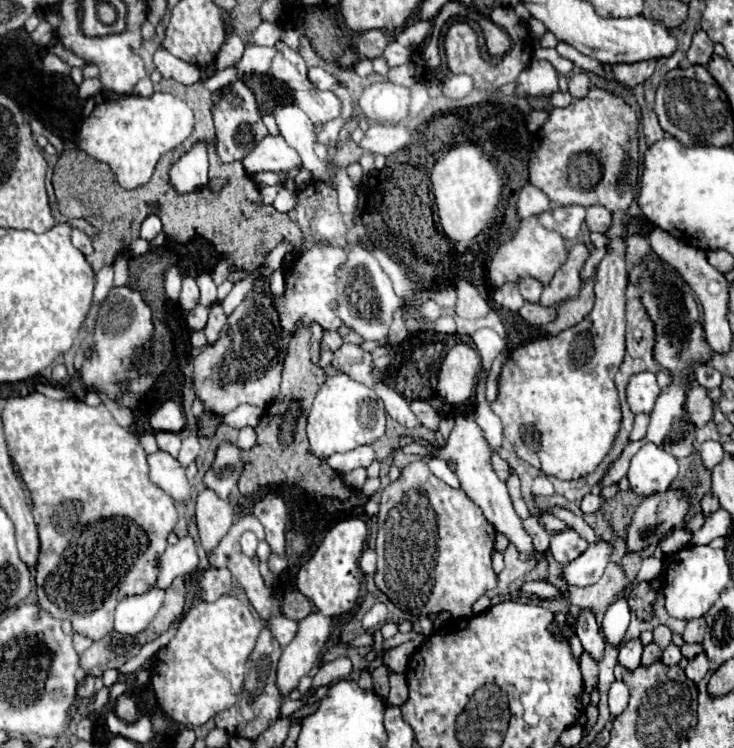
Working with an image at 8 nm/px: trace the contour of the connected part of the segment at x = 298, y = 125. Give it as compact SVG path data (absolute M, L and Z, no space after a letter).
M288 103L278 105L274 109L274 117L284 141L302 157L304 169L310 169L314 179L320 179L332 187L330 171L326 169L328 149L316 143L316 137L312 133L312 121L308 119L308 115L304 115L304 111L300 111L300 107L296 107L294 103Z

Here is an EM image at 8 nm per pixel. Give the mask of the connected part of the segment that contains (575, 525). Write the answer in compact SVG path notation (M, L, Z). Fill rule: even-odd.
M548 507L546 509L546 513L552 513L554 517L558 517L558 519L562 519L568 527L572 527L572 529L576 529L588 543L592 543L592 541L596 541L596 533L594 533L594 529L582 519L582 517L578 517L578 515L574 515L572 511L568 511L568 509L564 509L564 507Z

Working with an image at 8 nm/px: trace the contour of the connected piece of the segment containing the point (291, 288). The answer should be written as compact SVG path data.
M318 241L314 247L298 255L294 267L286 275L284 295L270 295L272 305L280 313L280 327L284 339L290 339L298 325L310 327L318 323L324 331L338 331L344 325L342 319L336 315L334 303L338 303L338 281L340 281L336 271L346 265L346 259L348 251L344 247L330 245L328 241Z

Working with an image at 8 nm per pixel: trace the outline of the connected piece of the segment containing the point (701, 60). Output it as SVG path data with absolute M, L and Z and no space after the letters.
M698 31L692 39L692 47L688 51L688 61L692 65L708 65L712 55L714 55L714 41L704 31Z

